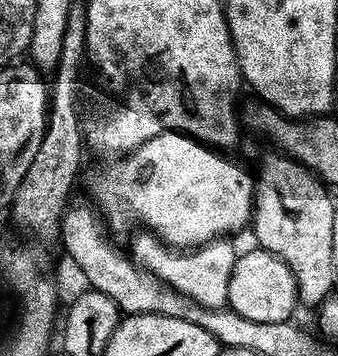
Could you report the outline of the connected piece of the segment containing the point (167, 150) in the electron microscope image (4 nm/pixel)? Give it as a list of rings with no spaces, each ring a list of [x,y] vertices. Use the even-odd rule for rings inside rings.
[[[163,131],[158,137],[150,137],[145,143],[138,145],[138,149],[129,151],[127,155],[105,162],[108,163],[105,167],[94,168],[88,175],[87,198],[113,232],[131,232],[141,227],[158,236],[168,246],[181,249],[200,247],[215,239],[232,237],[235,236],[235,231],[240,231],[243,227],[245,230],[252,222],[256,184],[251,170],[248,172],[224,155],[227,154],[209,147],[207,143],[199,143],[183,131]]]

